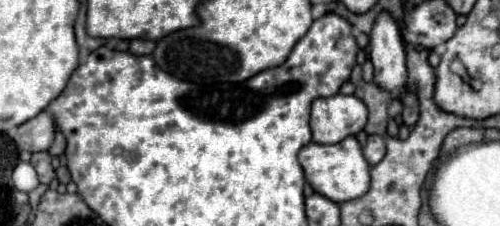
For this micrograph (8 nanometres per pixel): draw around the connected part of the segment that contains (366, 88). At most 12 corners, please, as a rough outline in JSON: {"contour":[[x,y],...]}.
{"contour":[[353,68],[355,96],[369,108],[365,132],[385,136],[391,94],[361,80]]}

